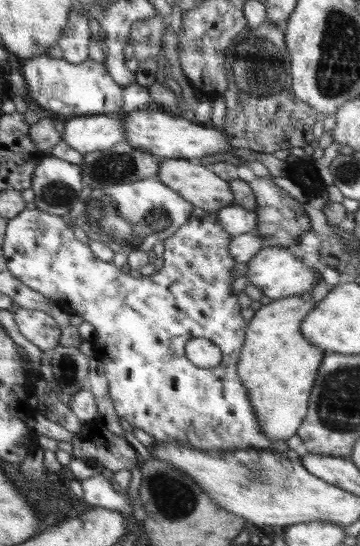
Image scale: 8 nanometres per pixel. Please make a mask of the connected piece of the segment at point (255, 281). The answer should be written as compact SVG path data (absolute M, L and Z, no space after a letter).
M283 246L259 249L259 252L247 262L247 272L245 272L247 282L259 288L263 295L272 298L273 301L309 292L315 285L317 276L319 273L315 271L315 267L309 266L303 258L297 258L290 248Z

